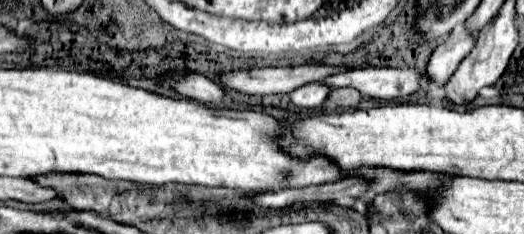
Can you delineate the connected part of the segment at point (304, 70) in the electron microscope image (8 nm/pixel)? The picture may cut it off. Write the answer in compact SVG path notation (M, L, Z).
M303 64L289 68L255 68L255 70L235 70L223 74L221 80L233 88L247 94L289 94L311 82L321 82L331 74L341 70L351 70L349 66L327 66L327 64Z

